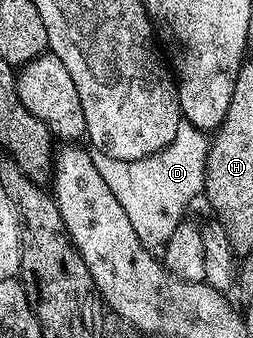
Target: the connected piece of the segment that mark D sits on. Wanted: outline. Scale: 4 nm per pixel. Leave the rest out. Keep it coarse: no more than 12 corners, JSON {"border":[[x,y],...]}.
{"border":[[183,123],[168,147],[93,165],[146,247],[202,196],[210,144]]}

